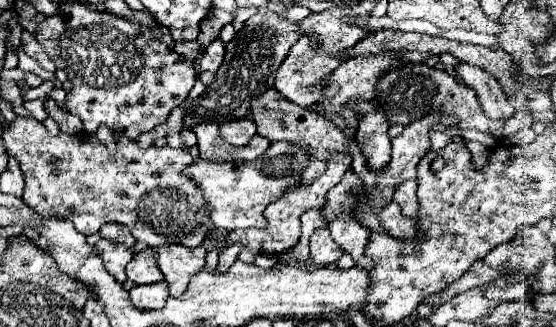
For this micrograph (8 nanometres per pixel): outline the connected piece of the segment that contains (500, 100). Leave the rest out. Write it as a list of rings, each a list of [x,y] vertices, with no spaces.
[[[458,62],[454,70],[456,70],[456,78],[478,94],[482,110],[486,112],[488,118],[494,118],[494,120],[510,118],[516,112],[516,108],[510,104],[510,100],[502,92],[498,80],[490,76],[486,70],[466,62]]]

